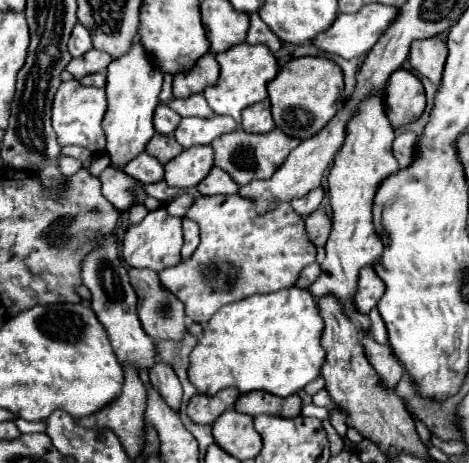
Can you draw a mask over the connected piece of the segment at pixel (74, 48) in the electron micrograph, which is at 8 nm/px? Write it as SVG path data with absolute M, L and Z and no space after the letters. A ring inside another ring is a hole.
M80 22L74 26L72 30L72 36L70 36L70 42L68 42L68 50L74 58L86 54L88 50L92 50L92 40L90 40L90 32L80 26Z

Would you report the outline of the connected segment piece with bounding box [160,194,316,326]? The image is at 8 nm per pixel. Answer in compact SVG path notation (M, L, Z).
M236 194L234 196L198 196L192 208L186 212L186 216L198 222L200 244L190 258L184 258L180 260L180 264L160 270L160 284L184 304L186 318L202 326L224 304L248 298L252 294L276 292L276 290L294 286L302 268L316 262L316 248L304 242L304 230L300 230L302 218L292 210L290 204L278 206L276 210L272 210L272 214L264 214L264 218L256 218L256 214L252 214L252 206L248 206L244 198L236 198Z

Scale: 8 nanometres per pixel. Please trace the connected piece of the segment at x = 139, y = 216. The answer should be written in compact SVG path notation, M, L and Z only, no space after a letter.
M134 203L129 209L129 226L140 223L148 212L143 204Z

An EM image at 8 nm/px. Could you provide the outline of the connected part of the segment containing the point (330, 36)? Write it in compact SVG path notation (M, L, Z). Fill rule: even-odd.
M366 4L362 6L356 14L344 14L340 12L336 16L336 20L332 22L332 26L324 32L320 32L312 44L324 52L330 54L338 54L342 58L358 58L358 56L366 56L372 46L378 42L378 38L384 34L384 30L388 28L388 24L396 18L398 10L394 6L380 6L380 4Z

